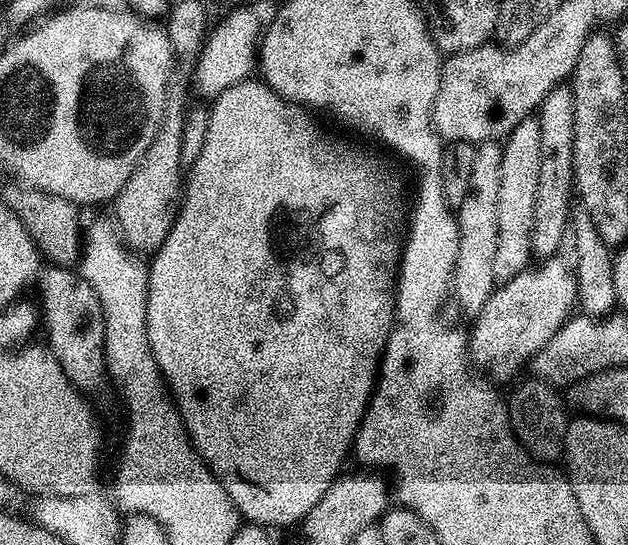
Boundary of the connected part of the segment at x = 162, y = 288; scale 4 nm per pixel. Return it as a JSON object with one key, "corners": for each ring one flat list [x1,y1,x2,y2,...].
{"corners":[[248,79,229,87,220,97,214,98,209,112,209,135,205,135,205,148,197,158,197,163,189,170,189,176,185,181,185,192,181,198,181,208,178,217,175,218,173,227,165,239,165,243,150,258,147,270,147,330,149,331,149,347,153,347,153,355,157,359,157,367,163,372,163,380,167,382,172,397,175,398,175,406,179,408,181,419,187,428,187,434,199,452,203,462,211,467,214,475,225,487,229,499,237,507,240,518,246,519,250,524,272,527,271,525,295,525,303,521,306,514,316,507,322,495,327,491,343,468,343,460,349,457,353,449,355,431,359,428,359,421,363,412,367,410,367,403,371,400,371,390,375,388,379,363,383,355,383,349,387,346,387,337,391,334,391,326,395,324,395,287,397,284,397,262,401,257,401,238,405,233,405,209,403,213,403,181,382,161,374,157,367,149,358,149,339,137,330,137,302,105,296,105,294,101,287,101,277,91,268,87,262,79]]}

